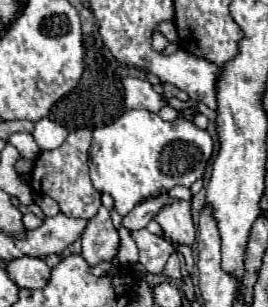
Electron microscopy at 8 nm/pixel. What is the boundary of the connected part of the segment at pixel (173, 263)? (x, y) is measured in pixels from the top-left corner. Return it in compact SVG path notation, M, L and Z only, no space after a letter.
M174 251L174 255L170 255L166 267L164 267L164 275L170 279L180 279L182 277L182 259L180 255Z

